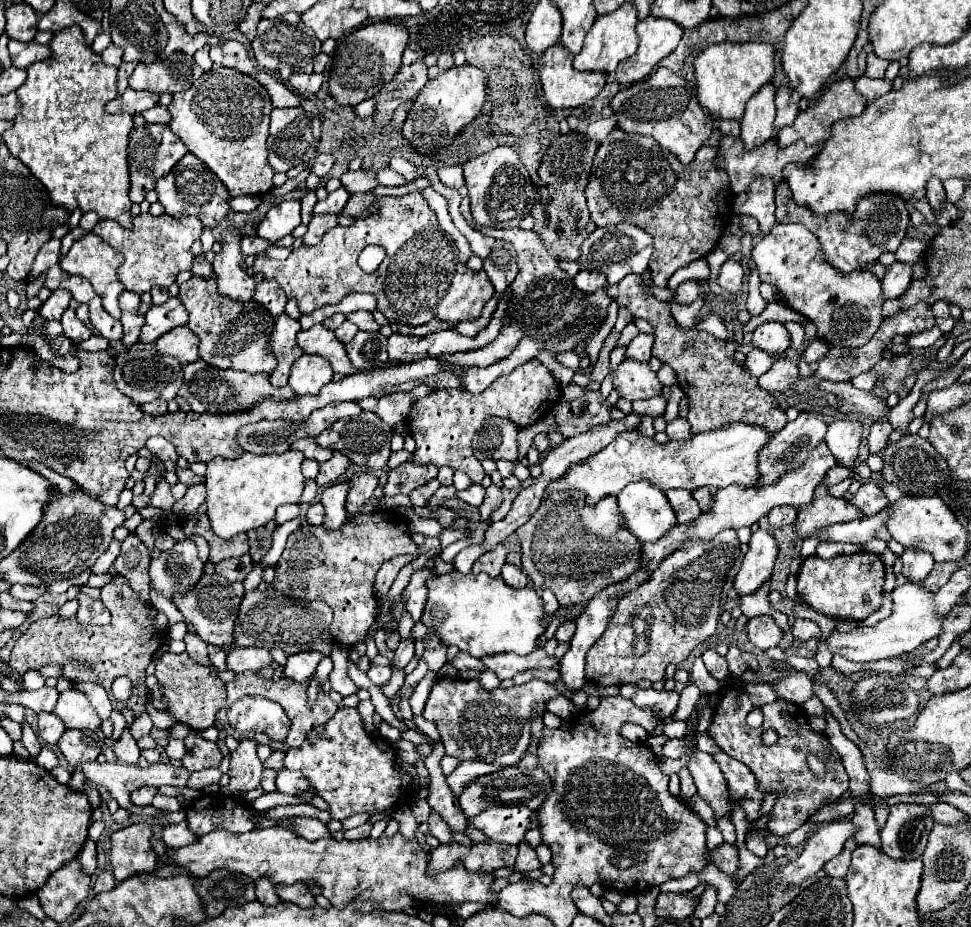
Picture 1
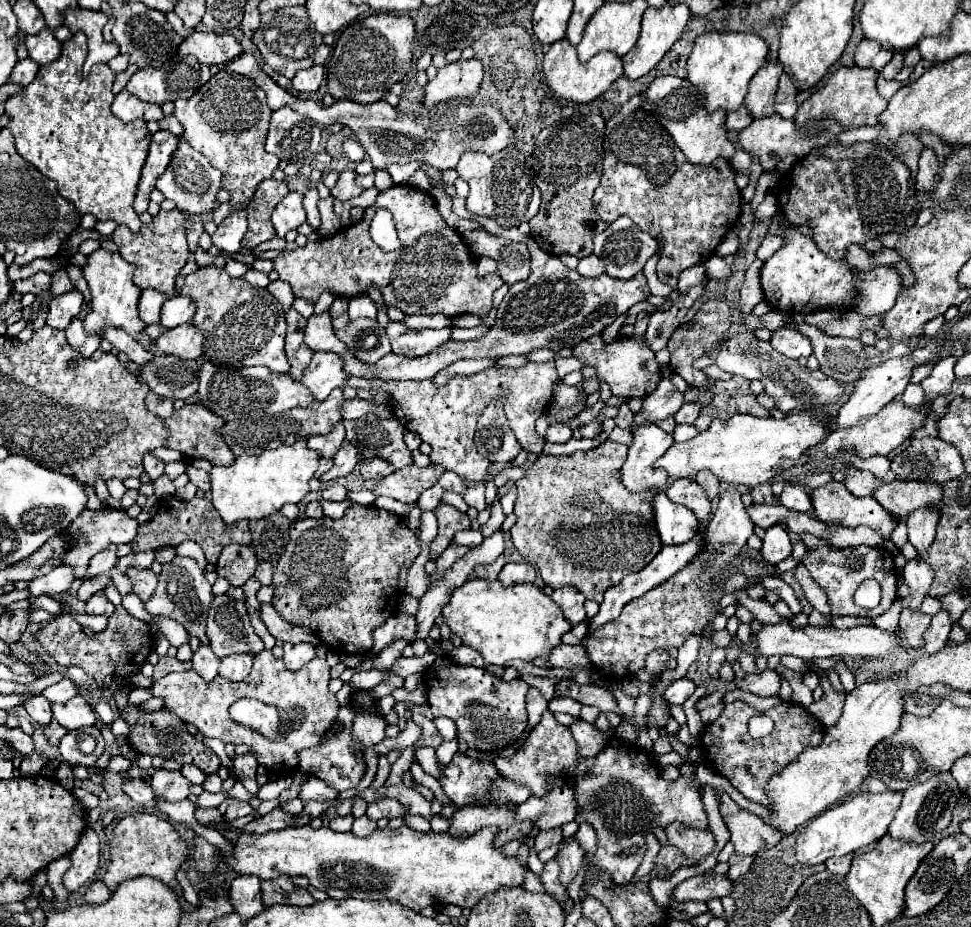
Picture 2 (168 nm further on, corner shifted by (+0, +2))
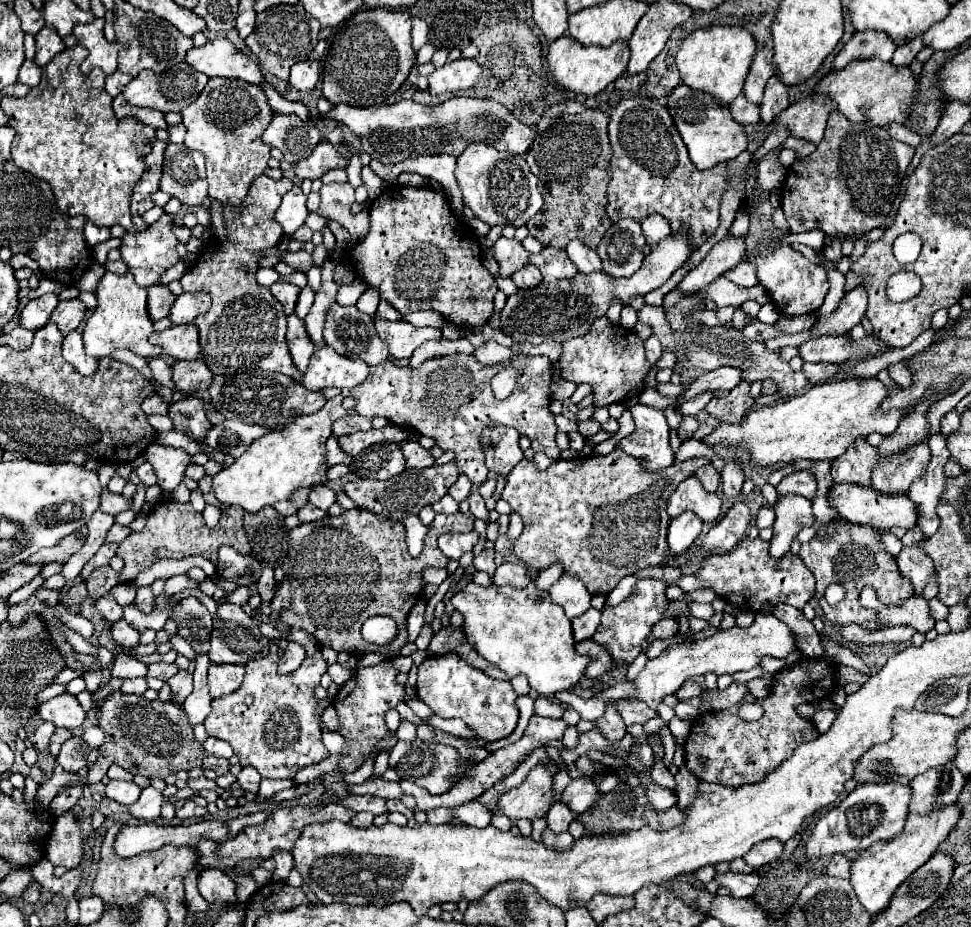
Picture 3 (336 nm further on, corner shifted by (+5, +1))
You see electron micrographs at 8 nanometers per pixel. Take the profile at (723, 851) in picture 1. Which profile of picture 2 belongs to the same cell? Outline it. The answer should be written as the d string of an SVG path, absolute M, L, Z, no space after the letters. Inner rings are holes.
M680 823L668 825L666 835L668 835L670 845L676 845L680 853L684 853L684 857L692 857L696 863L700 863L716 847L716 839L710 831L690 829Z

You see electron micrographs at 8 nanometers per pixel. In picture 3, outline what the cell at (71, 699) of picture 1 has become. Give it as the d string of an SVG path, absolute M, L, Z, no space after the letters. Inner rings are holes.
M61 694L61 696L55 696L55 698L41 704L39 716L41 716L41 720L53 722L57 728L75 730L83 724L85 710L81 708L81 704L77 702L75 696Z

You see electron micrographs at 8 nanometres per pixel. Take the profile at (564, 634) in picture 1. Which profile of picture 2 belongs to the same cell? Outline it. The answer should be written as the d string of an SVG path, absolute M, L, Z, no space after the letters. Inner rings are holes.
M562 587L552 593L552 599L562 607L570 625L578 625L586 619L584 613L584 595L574 587Z

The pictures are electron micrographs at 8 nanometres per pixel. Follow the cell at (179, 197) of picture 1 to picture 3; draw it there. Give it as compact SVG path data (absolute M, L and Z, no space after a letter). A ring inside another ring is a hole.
M167 144L161 190L187 206L201 206L207 198L205 158L185 144Z

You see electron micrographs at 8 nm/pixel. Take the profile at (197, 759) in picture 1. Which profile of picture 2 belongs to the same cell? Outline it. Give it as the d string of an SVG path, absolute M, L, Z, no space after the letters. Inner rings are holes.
M128 707L128 715L126 715L126 723L130 725L130 735L128 741L130 745L136 749L136 753L148 753L148 755L160 755L164 759L174 759L178 763L192 763L198 769L202 769L206 775L218 771L220 767L220 759L218 755L206 747L202 741L194 739L186 729L182 729L182 721L168 713L166 709L160 709L152 715L140 715L138 707Z

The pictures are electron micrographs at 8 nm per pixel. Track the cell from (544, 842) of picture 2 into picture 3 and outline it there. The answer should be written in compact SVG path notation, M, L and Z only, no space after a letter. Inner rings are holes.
M557 802L547 814L547 824L553 832L565 832L573 818L575 818L575 814L571 814L571 810L563 802Z

